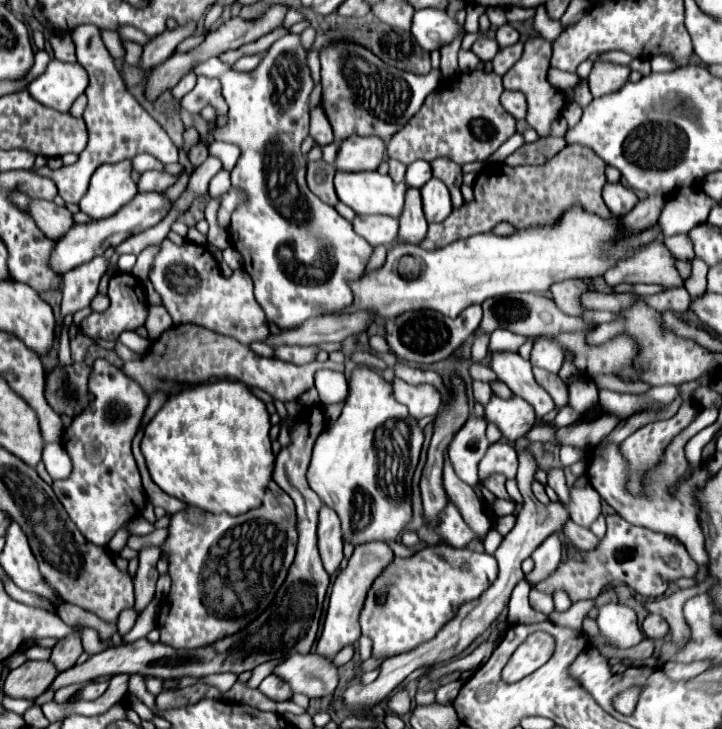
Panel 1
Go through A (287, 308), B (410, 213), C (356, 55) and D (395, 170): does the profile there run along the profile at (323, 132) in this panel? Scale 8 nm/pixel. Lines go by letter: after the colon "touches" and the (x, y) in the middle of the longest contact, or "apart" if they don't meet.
A: touches (308, 121)
B: apart
C: touches (328, 120)
D: apart

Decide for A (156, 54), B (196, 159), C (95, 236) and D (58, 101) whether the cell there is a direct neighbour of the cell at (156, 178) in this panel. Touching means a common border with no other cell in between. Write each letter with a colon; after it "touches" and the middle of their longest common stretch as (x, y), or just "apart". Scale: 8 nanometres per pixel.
A: apart
B: apart
C: touches (153, 191)
D: apart

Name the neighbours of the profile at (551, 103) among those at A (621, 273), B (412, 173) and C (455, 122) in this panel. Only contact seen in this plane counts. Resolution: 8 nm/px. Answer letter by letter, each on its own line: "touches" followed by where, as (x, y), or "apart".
A: apart
B: apart
C: touches (502, 83)

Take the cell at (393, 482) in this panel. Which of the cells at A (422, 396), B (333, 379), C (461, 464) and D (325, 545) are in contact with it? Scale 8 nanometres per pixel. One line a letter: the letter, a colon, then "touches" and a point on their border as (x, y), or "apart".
A: touches (401, 403)
B: touches (348, 391)
C: apart
D: touches (338, 518)

